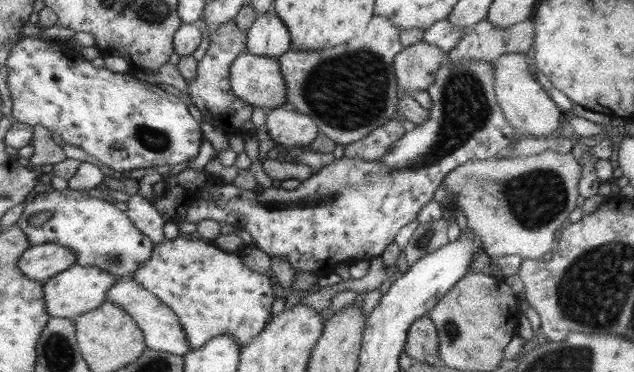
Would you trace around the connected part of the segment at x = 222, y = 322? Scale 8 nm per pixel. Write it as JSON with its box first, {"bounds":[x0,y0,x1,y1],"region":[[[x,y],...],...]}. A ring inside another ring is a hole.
{"bounds":[131,235,276,350],"region":[[[180,235],[172,240],[164,238],[162,243],[154,245],[151,258],[131,278],[174,311],[183,326],[190,350],[200,349],[209,339],[226,334],[231,335],[240,346],[247,345],[264,329],[276,299],[271,275],[250,270],[242,262],[241,253],[225,252],[210,240],[186,239]]]}

